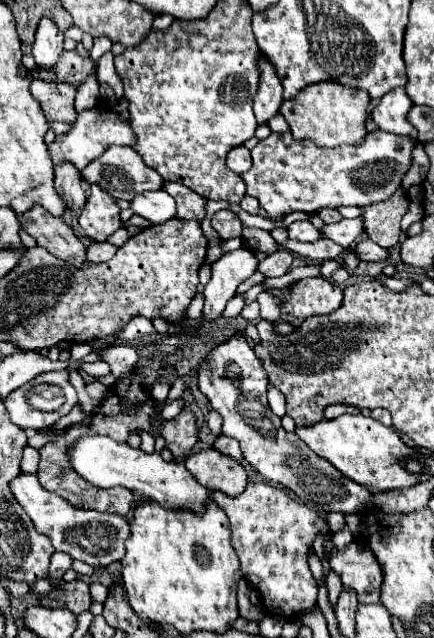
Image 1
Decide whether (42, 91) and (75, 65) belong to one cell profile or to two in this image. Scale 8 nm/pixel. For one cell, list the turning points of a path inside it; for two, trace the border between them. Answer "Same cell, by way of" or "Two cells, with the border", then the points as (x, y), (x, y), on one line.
Two cells, with the border (31, 79), (40, 79), (43, 81), (62, 81), (67, 83), (77, 83), (77, 85), (79, 85)

